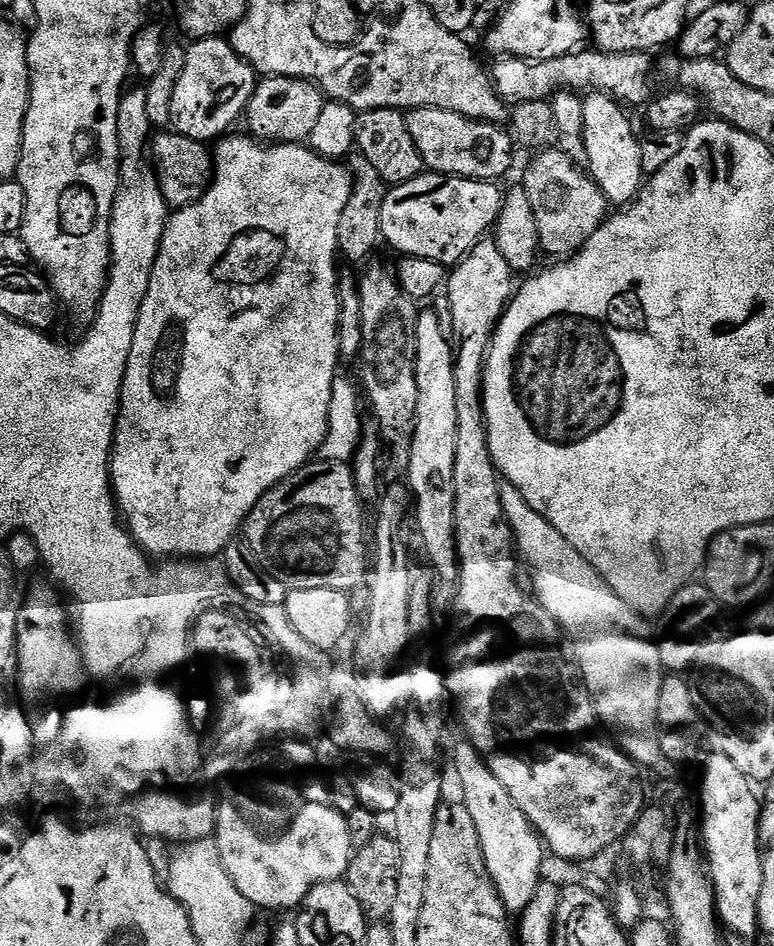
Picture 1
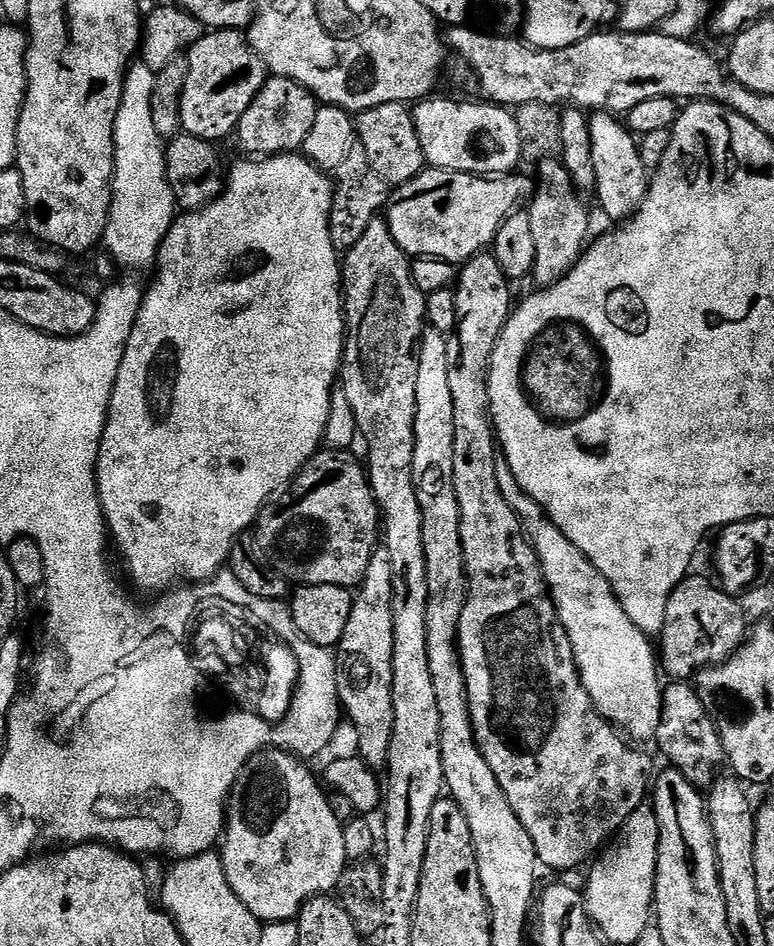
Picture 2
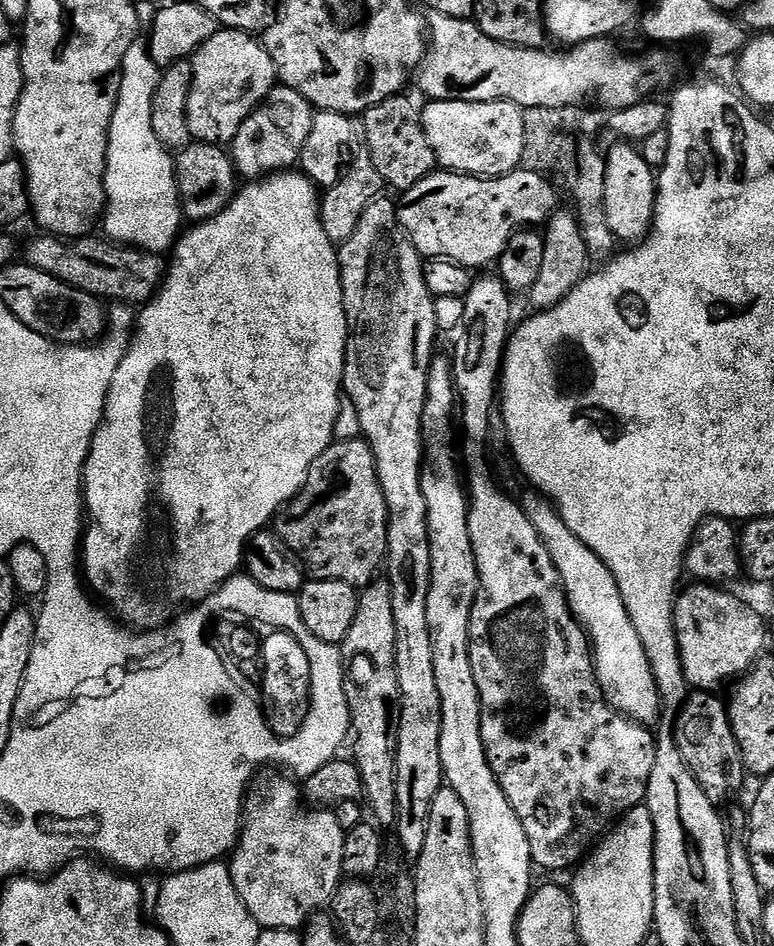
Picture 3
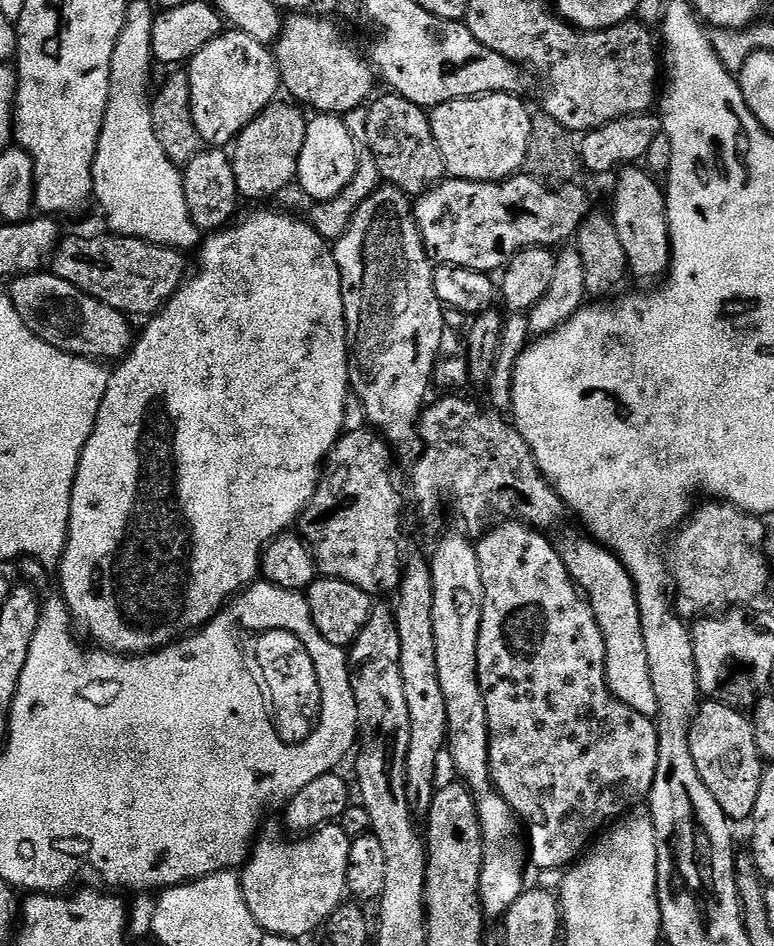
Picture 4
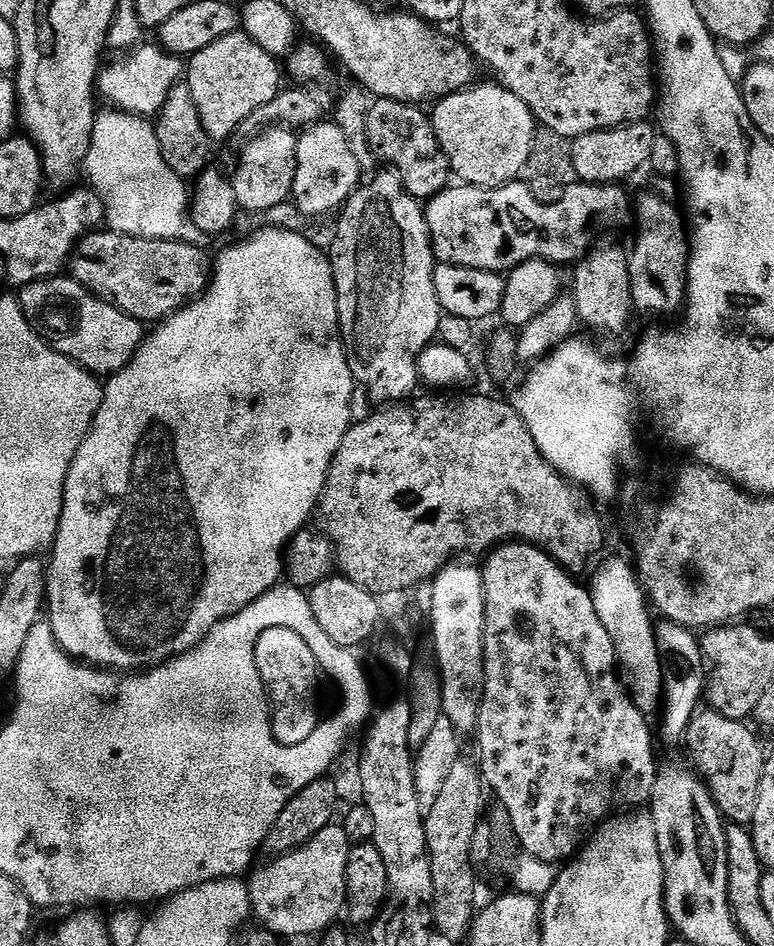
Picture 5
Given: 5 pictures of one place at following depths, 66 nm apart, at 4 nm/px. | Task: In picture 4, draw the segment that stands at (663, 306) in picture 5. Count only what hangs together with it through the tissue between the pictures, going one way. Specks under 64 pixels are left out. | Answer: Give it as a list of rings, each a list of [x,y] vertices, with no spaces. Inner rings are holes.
[[[625,166],[619,169],[616,178],[610,215],[614,230],[618,232],[618,242],[622,242],[622,250],[626,250],[629,273],[640,280],[659,281],[672,263],[672,243],[668,229],[668,211],[664,205],[664,188],[656,185],[652,181],[655,179],[640,166]]]

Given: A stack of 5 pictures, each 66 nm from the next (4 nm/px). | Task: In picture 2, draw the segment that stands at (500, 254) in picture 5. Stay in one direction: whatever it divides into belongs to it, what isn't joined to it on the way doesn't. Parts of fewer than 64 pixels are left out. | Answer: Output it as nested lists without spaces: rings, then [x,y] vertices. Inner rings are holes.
[[[425,167],[410,182],[399,185],[391,193],[386,207],[388,229],[398,242],[398,246],[410,258],[426,260],[444,260],[453,266],[463,265],[480,255],[481,252],[491,249],[496,240],[502,222],[513,212],[517,211],[520,199],[531,197],[534,184],[521,174],[506,176],[471,176],[468,172],[447,172],[441,168]]]

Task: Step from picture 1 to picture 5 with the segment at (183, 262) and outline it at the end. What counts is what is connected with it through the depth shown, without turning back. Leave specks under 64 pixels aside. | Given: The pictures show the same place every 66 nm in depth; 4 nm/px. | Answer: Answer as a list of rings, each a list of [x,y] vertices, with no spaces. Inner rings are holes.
[[[264,228],[261,232],[253,234],[249,240],[244,240],[241,244],[232,244],[229,248],[224,248],[214,260],[212,270],[212,283],[208,286],[208,291],[203,296],[197,296],[191,304],[188,304],[179,312],[168,317],[167,320],[155,325],[156,333],[149,335],[142,347],[136,352],[129,364],[117,372],[103,385],[104,397],[98,406],[98,414],[92,423],[92,429],[86,434],[70,470],[66,474],[66,486],[64,487],[64,505],[62,506],[62,518],[58,526],[56,543],[50,549],[50,557],[46,564],[46,583],[48,594],[46,597],[46,620],[54,630],[54,638],[60,643],[60,648],[66,655],[74,660],[79,660],[89,666],[95,666],[101,670],[111,670],[121,674],[139,674],[147,669],[156,668],[160,664],[165,664],[167,660],[172,660],[182,653],[196,648],[216,627],[223,622],[246,610],[258,598],[262,598],[281,583],[282,577],[286,572],[286,564],[282,559],[282,553],[291,544],[297,532],[305,527],[308,519],[313,519],[320,503],[320,496],[324,492],[324,484],[328,481],[328,471],[332,465],[332,460],[338,454],[342,446],[342,438],[346,438],[348,429],[352,427],[351,418],[351,398],[352,392],[358,387],[352,378],[352,371],[348,365],[348,353],[344,350],[344,337],[340,335],[340,319],[338,318],[338,298],[336,297],[336,287],[334,286],[334,274],[332,273],[332,262],[327,255],[324,256],[307,240],[304,236],[299,236],[296,232],[287,232],[284,228]]]

